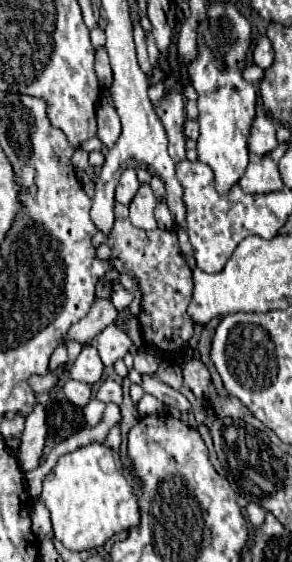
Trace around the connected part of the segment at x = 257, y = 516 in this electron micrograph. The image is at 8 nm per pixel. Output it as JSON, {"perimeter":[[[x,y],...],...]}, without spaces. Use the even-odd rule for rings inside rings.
{"perimeter":[[[249,504],[247,506],[247,516],[249,516],[249,522],[251,522],[253,530],[257,530],[263,524],[265,514],[267,514],[267,510],[261,508],[261,506],[257,506],[257,504]]]}

